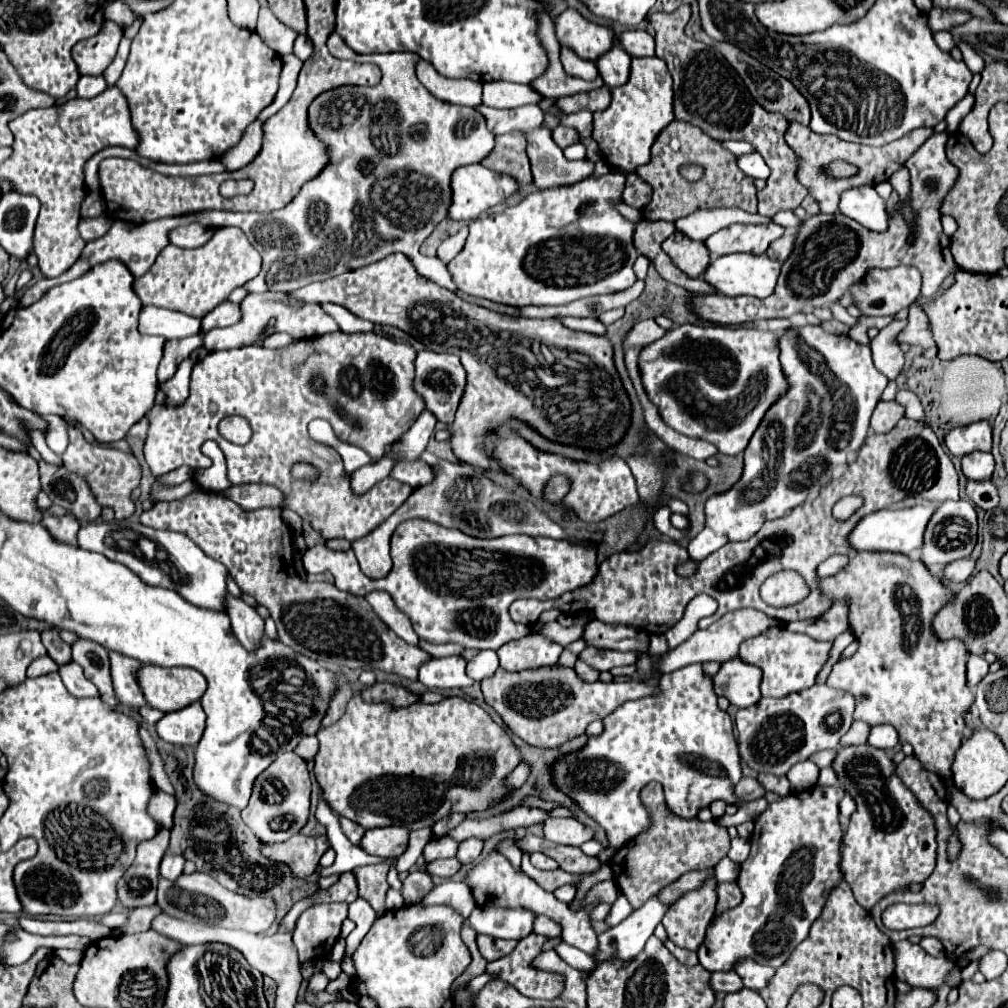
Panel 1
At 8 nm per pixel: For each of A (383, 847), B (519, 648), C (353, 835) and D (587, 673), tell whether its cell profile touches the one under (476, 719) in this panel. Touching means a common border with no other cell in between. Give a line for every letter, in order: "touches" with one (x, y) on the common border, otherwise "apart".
A: touches (390, 825)
B: apart
C: touches (353, 820)
D: apart

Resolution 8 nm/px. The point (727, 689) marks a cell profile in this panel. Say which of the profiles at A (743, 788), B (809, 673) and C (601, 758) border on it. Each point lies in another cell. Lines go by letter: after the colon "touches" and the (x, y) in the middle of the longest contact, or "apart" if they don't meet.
A: apart
B: touches (756, 666)
C: touches (713, 687)

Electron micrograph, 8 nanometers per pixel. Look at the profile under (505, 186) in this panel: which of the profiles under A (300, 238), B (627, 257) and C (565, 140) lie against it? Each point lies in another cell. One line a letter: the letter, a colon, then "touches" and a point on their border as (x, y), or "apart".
A: touches (450, 185)
B: touches (476, 218)
C: apart

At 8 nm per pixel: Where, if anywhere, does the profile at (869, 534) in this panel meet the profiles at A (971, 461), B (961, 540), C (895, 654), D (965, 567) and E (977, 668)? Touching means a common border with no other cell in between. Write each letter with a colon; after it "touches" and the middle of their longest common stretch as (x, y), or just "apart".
A: apart
B: touches (925, 528)
C: touches (881, 551)
D: apart
E: apart

